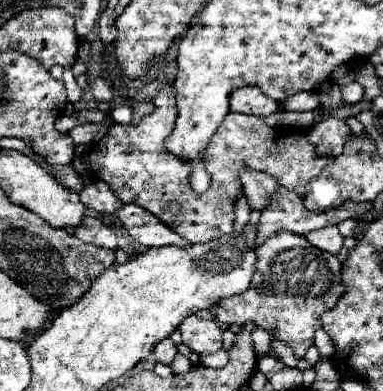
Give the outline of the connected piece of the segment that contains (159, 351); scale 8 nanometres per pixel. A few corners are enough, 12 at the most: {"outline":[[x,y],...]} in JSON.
{"outline":[[172,339],[156,343],[154,353],[160,363],[172,363],[178,353]]}

